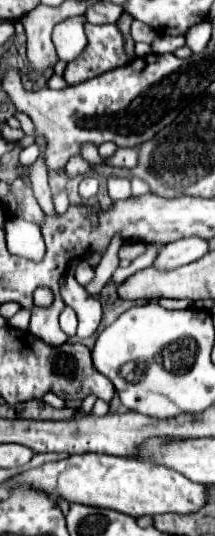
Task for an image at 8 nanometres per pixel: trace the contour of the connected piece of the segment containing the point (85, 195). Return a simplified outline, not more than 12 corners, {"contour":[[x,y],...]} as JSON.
{"contour":[[88,176],[80,182],[80,196],[88,200],[98,192],[98,180]]}

